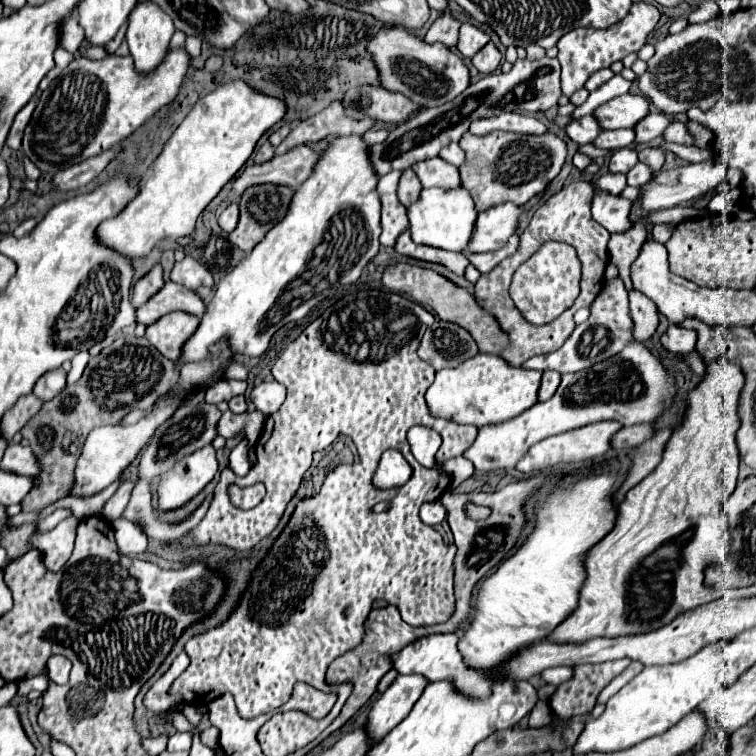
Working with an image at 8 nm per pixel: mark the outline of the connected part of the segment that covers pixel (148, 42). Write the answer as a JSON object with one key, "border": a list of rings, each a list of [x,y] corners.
{"border":[[[140,2],[136,6],[128,18],[126,32],[136,72],[150,74],[162,64],[174,32],[174,22],[170,22],[170,16],[158,10],[154,2]]]}

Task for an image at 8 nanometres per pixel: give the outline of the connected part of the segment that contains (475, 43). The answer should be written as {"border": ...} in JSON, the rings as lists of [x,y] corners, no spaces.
{"border":[[[464,22],[464,24],[460,26],[460,36],[458,36],[458,46],[456,46],[456,48],[460,50],[462,56],[472,58],[488,40],[490,40],[490,36],[488,36],[484,30],[476,28],[476,26],[470,24],[470,22]]]}

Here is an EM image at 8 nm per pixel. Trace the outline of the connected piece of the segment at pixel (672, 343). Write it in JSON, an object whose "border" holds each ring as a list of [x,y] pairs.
{"border":[[[668,326],[666,334],[662,336],[662,346],[670,352],[676,352],[676,354],[686,354],[686,352],[692,352],[696,348],[696,340],[698,340],[698,334],[696,330],[686,330],[682,326]]]}

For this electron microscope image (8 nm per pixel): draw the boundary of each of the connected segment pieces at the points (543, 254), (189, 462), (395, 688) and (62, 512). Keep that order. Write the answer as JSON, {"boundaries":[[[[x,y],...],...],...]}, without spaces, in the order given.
{"boundaries":[[[[548,242],[516,270],[510,286],[510,296],[516,308],[522,312],[522,316],[528,322],[540,326],[552,322],[574,304],[580,292],[578,284],[580,284],[580,260],[576,258],[576,250],[562,242]]],[[[204,446],[194,454],[178,460],[174,468],[162,476],[158,488],[158,510],[170,510],[186,504],[196,496],[216,474],[216,450],[214,446]]],[[[398,676],[388,690],[374,702],[368,722],[366,722],[366,734],[378,742],[382,740],[398,722],[404,720],[406,714],[410,714],[416,700],[422,696],[428,680],[422,676]]],[[[60,508],[55,510],[52,514],[38,523],[36,532],[41,533],[46,531],[47,529],[53,529],[59,522],[61,522],[68,516],[71,516],[71,514],[72,513],[69,509]]]]}

